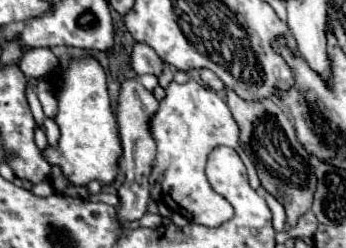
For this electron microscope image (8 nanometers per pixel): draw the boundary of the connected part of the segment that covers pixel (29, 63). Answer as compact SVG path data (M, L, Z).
M34 48L26 50L20 62L20 70L24 72L26 80L48 76L58 66L58 58L52 54L50 48Z

